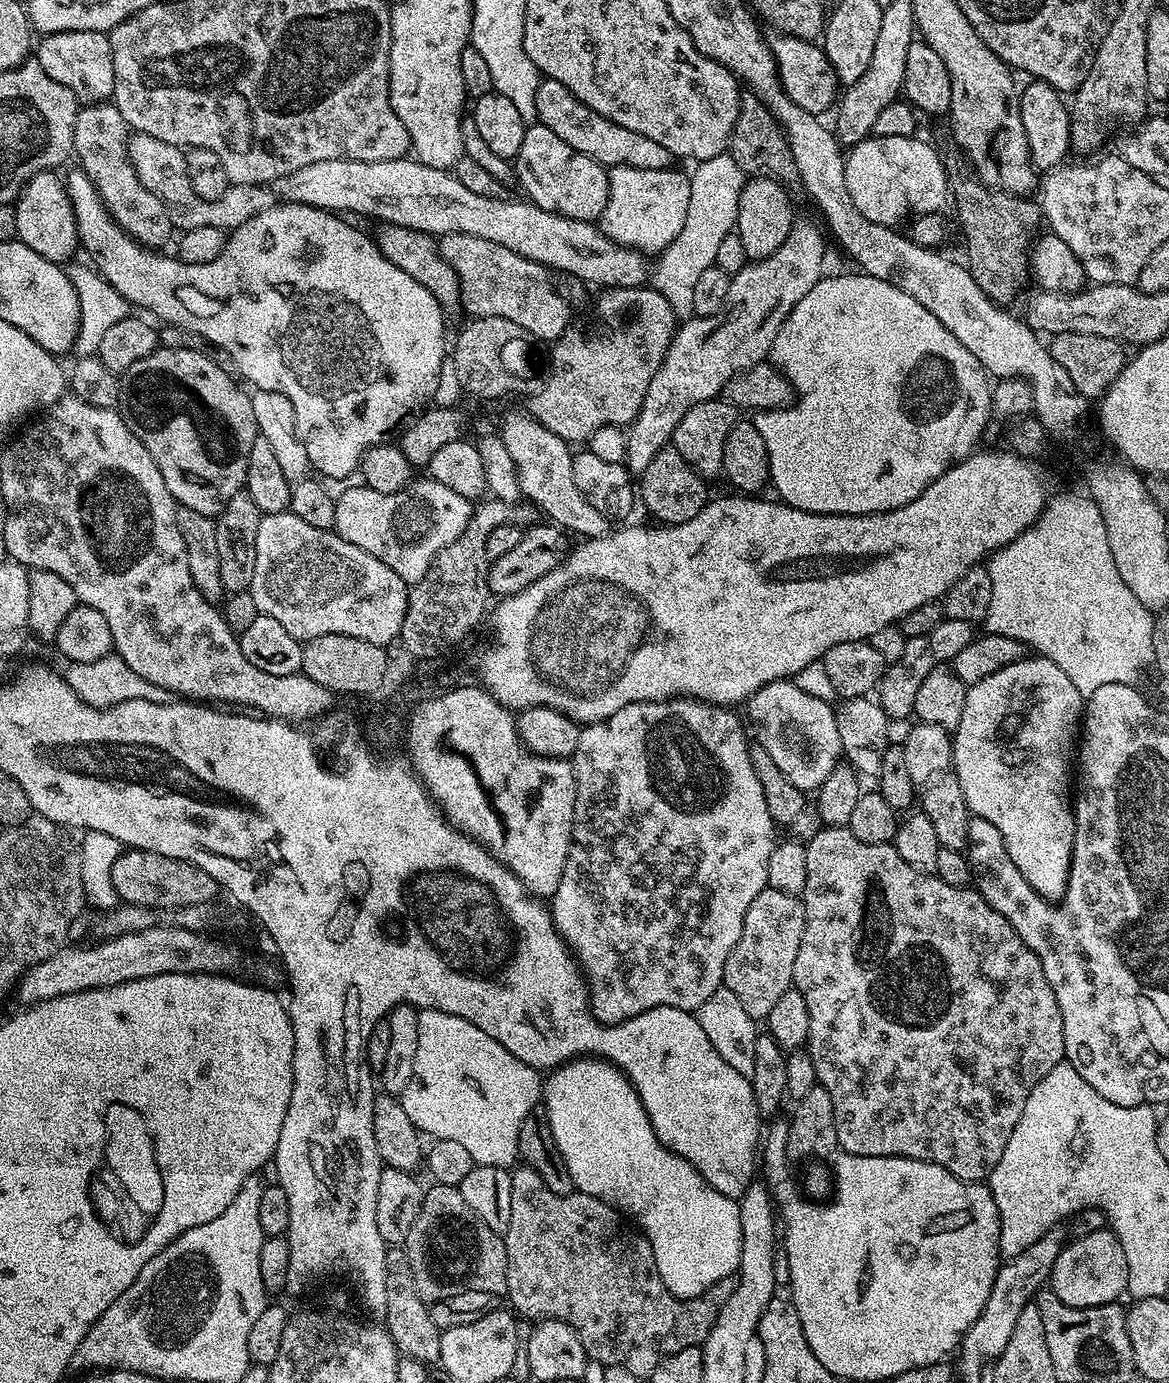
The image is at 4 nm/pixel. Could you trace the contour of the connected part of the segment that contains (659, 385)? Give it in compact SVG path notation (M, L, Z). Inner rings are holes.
M797 219L786 242L782 242L774 254L765 260L751 261L742 270L731 273L729 293L720 311L712 316L693 315L677 327L662 366L654 378L650 378L650 390L646 390L642 410L627 429L629 472L639 474L650 466L654 454L671 441L674 426L682 422L690 406L717 399L731 379L769 359L774 338L790 310L794 310L825 275L826 232L817 224Z

